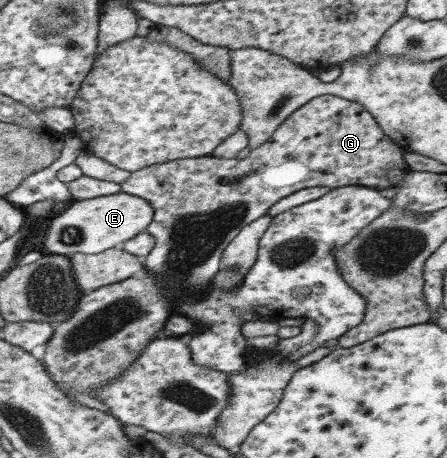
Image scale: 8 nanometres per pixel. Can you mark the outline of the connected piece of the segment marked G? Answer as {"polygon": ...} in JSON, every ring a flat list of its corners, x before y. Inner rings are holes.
{"polygon":[[321,93,294,110,266,142,251,150,244,159,199,156,154,164,130,173,122,183,122,190,147,200,154,209,154,218,146,230,127,240,122,249,142,259,148,275,159,278,175,307,178,294,199,295,208,290,210,280,224,268,221,264,224,248,243,226,266,215,274,202,296,190,312,186,328,186,330,189,352,185,373,189,396,188,409,171,402,154,402,148,379,127,378,121,363,105]]}

